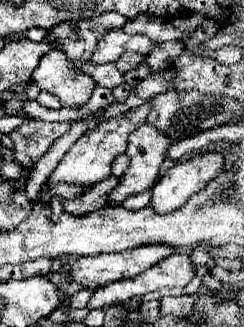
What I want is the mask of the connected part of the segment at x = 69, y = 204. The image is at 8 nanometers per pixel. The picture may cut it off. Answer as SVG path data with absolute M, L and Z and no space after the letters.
M108 177L102 183L92 185L82 197L78 199L64 199L62 207L66 213L70 215L88 215L90 211L100 211L102 207L106 207L108 199L106 195L118 185L118 177Z

